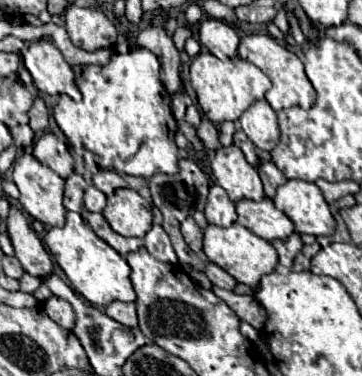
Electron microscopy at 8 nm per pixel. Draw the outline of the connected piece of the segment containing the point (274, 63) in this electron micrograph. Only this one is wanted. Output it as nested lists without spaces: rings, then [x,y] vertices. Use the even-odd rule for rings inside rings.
[[[256,33],[256,35],[246,35],[246,37],[242,37],[242,41],[240,41],[240,45],[238,45],[238,53],[240,53],[242,59],[254,63],[256,67],[260,67],[260,69],[270,77],[272,87],[270,87],[270,91],[266,93],[266,101],[270,103],[270,107],[272,107],[274,111],[280,111],[280,109],[284,109],[284,107],[294,107],[294,105],[298,105],[298,107],[302,107],[302,109],[308,109],[308,107],[314,105],[314,101],[316,101],[316,91],[314,91],[310,79],[308,79],[306,73],[304,73],[304,65],[302,65],[302,61],[300,61],[292,51],[288,51],[284,45],[280,45],[278,41],[274,41],[274,39],[268,37],[268,35],[258,35],[258,33]]]

